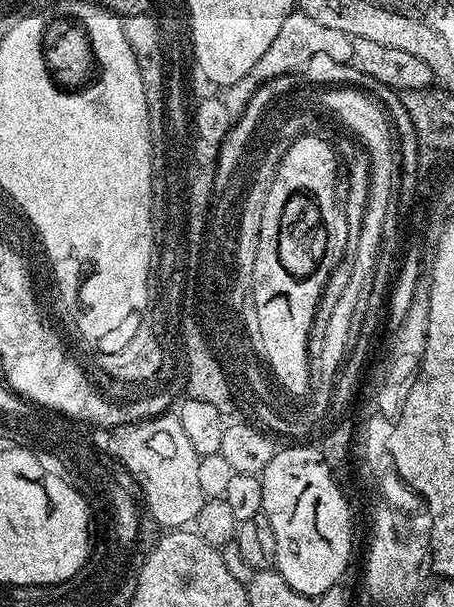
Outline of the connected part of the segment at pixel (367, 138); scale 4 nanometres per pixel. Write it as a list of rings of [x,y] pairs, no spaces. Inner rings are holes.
[[[336,87],[333,96],[326,101],[327,109],[334,112],[351,131],[357,135],[359,143],[365,147],[369,155],[369,166],[367,165],[368,194],[367,198],[367,234],[379,235],[381,219],[385,216],[386,205],[394,190],[394,176],[400,172],[400,168],[393,165],[392,159],[398,154],[397,142],[393,135],[388,116],[381,110],[381,105],[375,100],[369,99],[363,92],[356,88]]]

